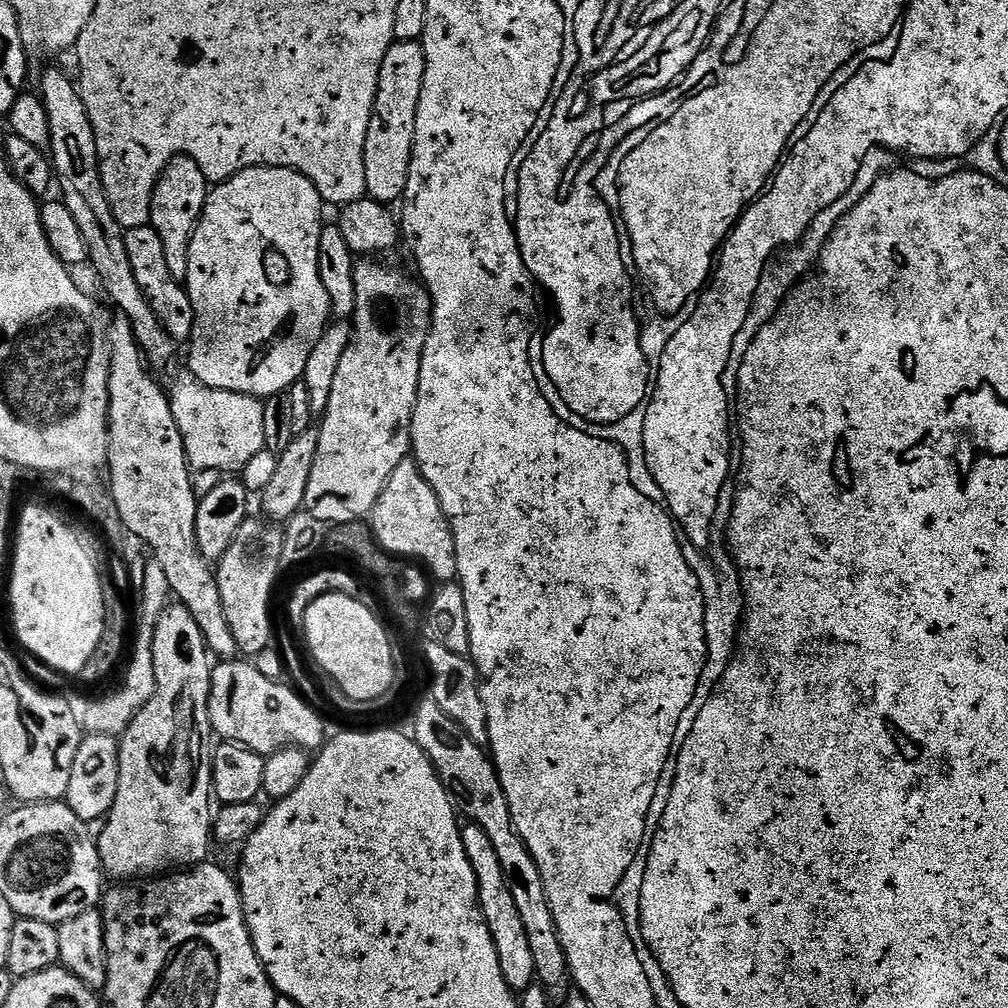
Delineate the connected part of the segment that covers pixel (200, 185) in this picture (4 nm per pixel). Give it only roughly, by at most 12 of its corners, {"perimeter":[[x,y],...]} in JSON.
{"perimeter":[[175,156],[154,186],[150,226],[166,266],[188,279],[209,182]]}

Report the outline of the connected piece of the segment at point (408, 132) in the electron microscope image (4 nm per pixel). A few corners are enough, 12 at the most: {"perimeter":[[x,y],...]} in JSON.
{"perimeter":[[420,40],[382,58],[366,130],[366,193],[406,190],[426,74]]}

